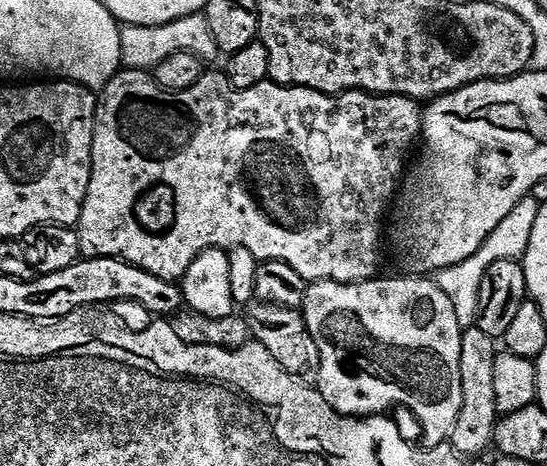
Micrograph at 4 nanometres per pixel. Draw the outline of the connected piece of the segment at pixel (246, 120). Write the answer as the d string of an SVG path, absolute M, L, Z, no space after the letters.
M121 70L104 85L96 101L96 125L92 135L92 173L82 206L78 231L83 259L114 258L125 260L163 280L183 281L190 262L211 248L231 250L245 248L261 262L277 260L294 270L305 282L329 280L339 284L361 284L377 279L380 268L380 235L384 232L384 215L388 203L397 199L406 176L404 163L412 143L422 136L422 108L409 96L377 96L375 92L341 92L329 94L313 88L298 88L265 82L250 90L233 88L223 71L205 71L190 90L167 92L156 85L144 70Z

